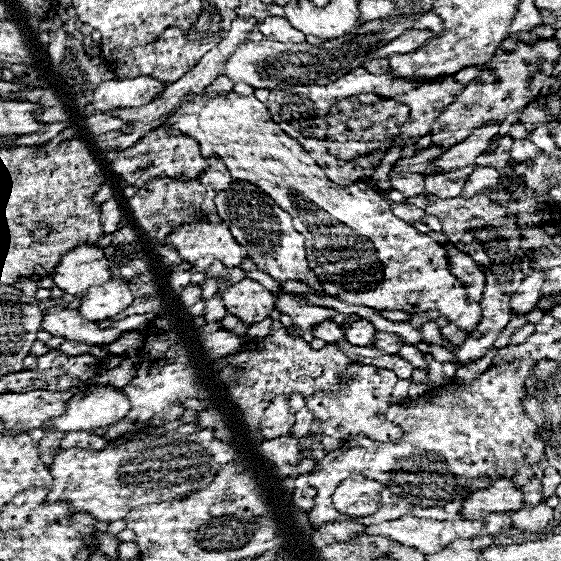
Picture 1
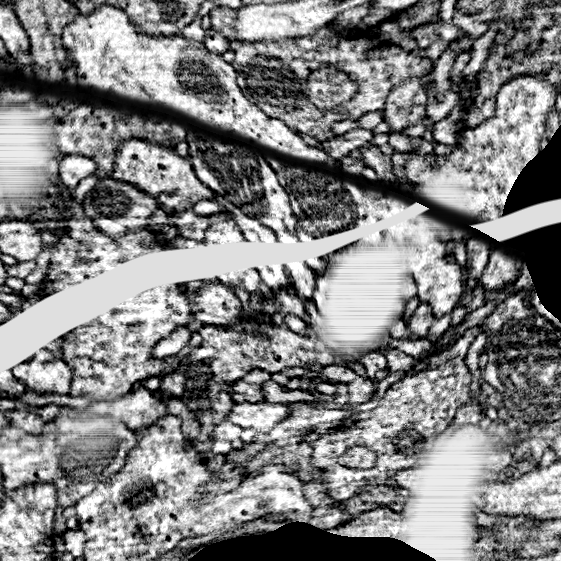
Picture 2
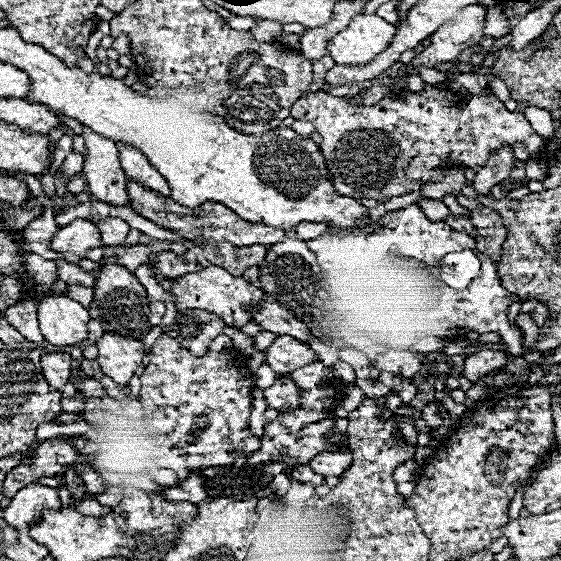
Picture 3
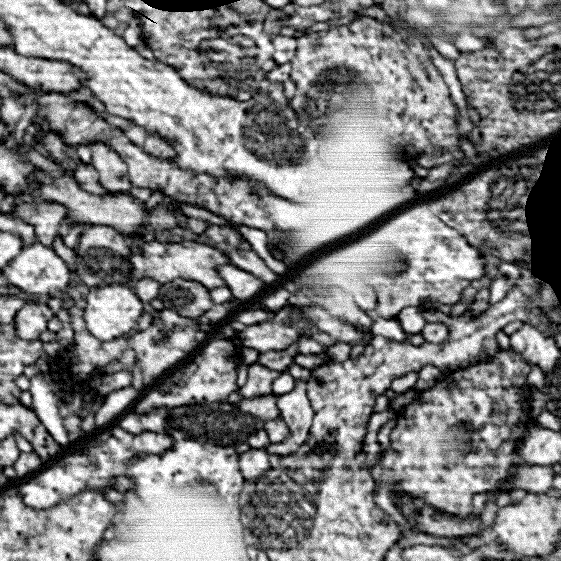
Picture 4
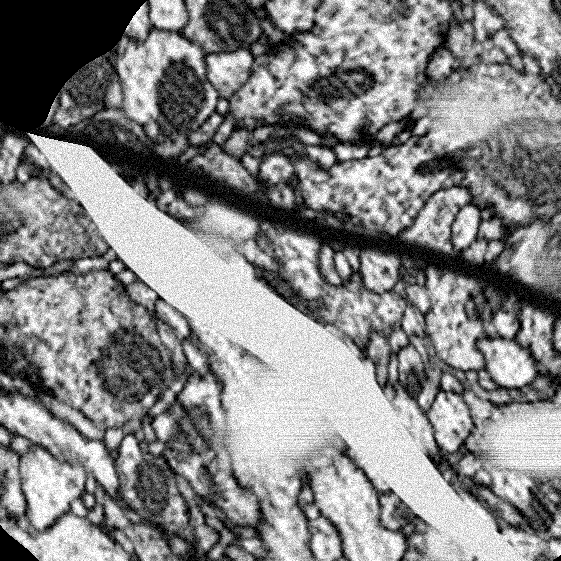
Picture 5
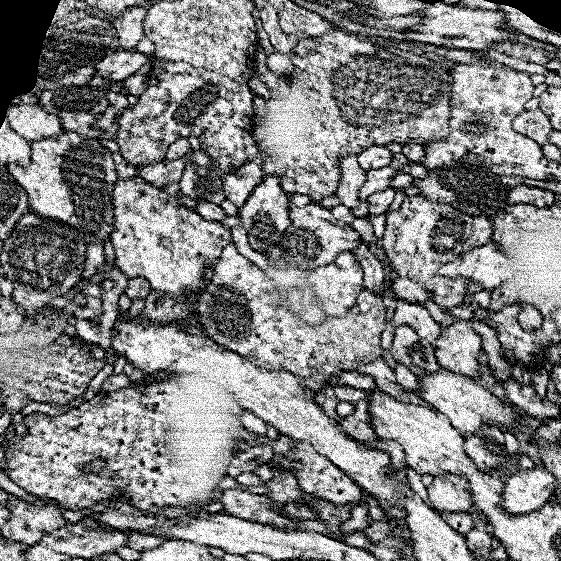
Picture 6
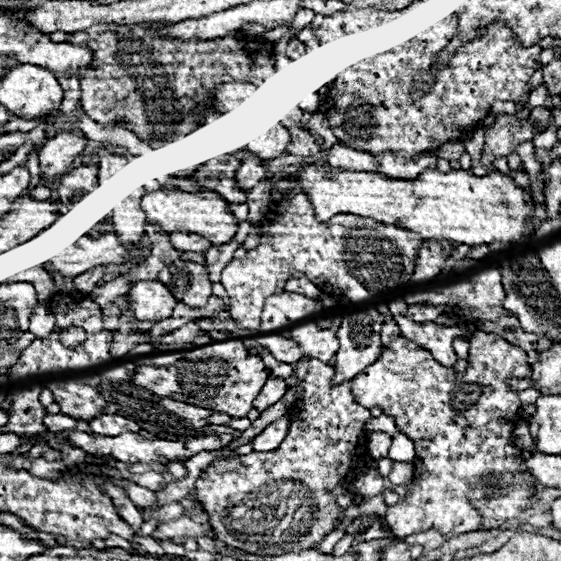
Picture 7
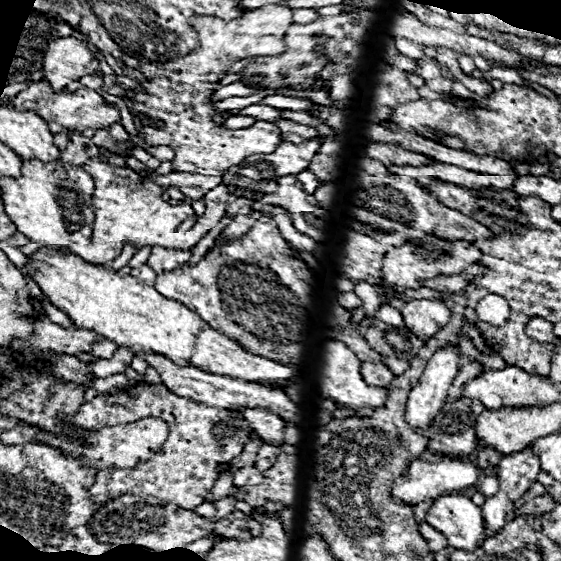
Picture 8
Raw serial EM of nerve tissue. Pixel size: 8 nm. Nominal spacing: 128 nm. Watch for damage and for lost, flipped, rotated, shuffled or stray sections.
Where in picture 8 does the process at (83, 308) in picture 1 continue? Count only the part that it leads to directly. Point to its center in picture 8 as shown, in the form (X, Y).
(422, 316)

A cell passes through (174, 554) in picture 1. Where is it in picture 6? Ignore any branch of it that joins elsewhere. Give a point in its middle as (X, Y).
(488, 95)

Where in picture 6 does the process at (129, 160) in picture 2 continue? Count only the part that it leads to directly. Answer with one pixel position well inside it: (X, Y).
(464, 402)

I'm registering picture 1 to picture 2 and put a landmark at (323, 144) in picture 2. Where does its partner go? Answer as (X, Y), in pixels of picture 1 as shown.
(364, 183)

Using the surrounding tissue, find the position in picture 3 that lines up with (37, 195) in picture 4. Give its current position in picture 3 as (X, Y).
(45, 235)

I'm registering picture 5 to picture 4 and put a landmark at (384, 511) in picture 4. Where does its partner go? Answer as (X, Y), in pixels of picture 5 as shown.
(460, 80)

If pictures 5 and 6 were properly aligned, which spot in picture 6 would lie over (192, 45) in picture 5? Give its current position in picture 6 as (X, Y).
(68, 125)

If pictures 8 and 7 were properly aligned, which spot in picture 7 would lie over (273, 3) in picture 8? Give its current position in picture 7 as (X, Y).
(409, 545)

